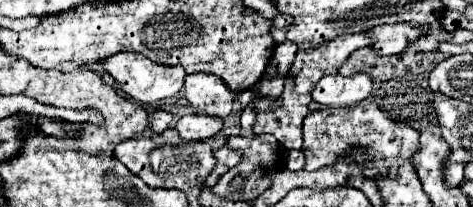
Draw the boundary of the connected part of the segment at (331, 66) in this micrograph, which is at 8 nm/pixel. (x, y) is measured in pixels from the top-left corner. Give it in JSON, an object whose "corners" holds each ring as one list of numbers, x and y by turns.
{"corners":[[363,33,355,35,341,35,339,39,327,41,319,47,313,49,301,49,297,51,297,57,285,75,285,91,281,95,281,105,275,111,261,111,257,113,257,121,253,125,253,133,271,133,285,149,301,149,301,125,303,117,309,113,309,103,311,103,311,91,315,81,323,77,323,73,337,73,343,61,349,57,351,51,359,47,367,47,371,41]]}

